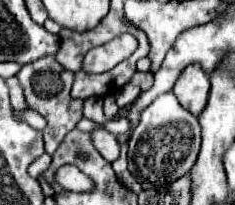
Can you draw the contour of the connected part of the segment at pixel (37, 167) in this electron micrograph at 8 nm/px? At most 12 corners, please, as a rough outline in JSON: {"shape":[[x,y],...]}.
{"shape":[[44,153],[29,166],[29,175],[38,179],[44,168],[51,162]]}

